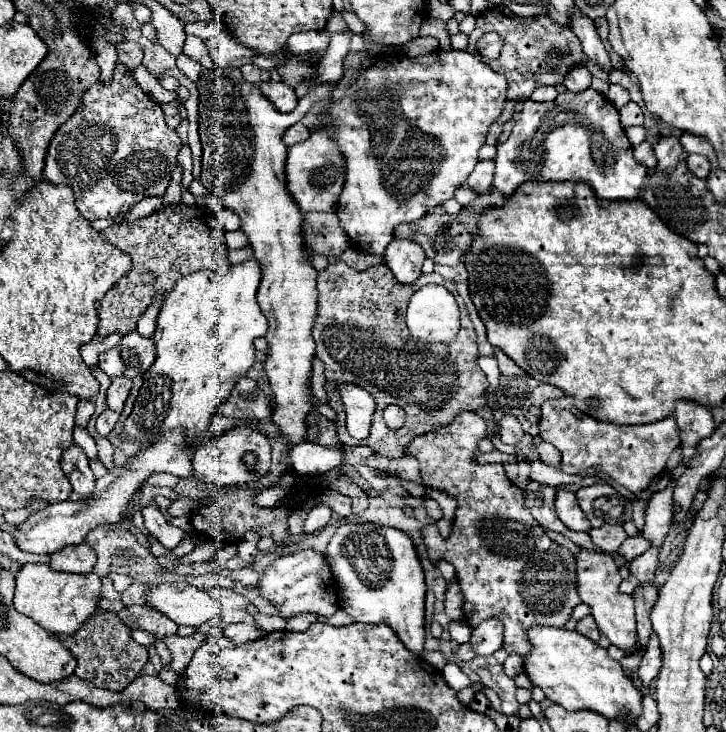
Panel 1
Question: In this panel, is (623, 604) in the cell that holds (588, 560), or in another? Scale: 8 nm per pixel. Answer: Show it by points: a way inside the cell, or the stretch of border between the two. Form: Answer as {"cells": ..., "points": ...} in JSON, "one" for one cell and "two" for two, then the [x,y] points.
{"cells":"one","points":[[599,578]]}

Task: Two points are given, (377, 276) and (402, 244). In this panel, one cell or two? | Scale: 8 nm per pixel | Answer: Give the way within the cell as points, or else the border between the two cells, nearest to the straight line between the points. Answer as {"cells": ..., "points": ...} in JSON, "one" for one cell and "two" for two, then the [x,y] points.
{"cells":"two","points":[[383,264],[391,271],[391,276],[394,276],[394,279],[399,284],[407,285],[414,283],[414,281],[420,278],[421,274]]}

